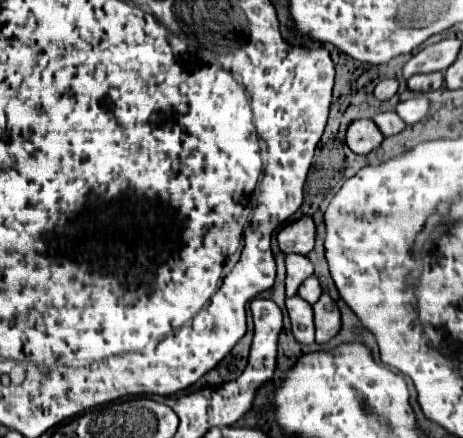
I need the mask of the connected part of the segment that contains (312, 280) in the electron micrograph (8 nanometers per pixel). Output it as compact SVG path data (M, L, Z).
M308 277L308 279L300 285L298 295L300 295L304 301L308 301L310 305L314 305L314 303L320 299L320 295L322 295L322 287L320 287L318 279L316 279L316 277Z

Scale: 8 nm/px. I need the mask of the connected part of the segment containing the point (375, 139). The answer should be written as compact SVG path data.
M358 119L346 131L346 143L358 155L370 153L372 149L380 147L382 139L384 135L380 133L380 129L372 119Z

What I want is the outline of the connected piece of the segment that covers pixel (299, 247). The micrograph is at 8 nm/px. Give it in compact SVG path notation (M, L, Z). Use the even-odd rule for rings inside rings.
M306 215L284 225L276 235L280 251L284 255L288 255L288 253L308 255L314 249L314 237L316 237L316 225Z

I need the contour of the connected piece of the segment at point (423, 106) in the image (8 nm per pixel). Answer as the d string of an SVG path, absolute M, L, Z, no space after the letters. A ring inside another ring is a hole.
M416 95L408 101L402 101L398 103L396 107L396 113L408 123L408 125L414 125L418 121L422 121L430 111L430 99L426 95Z

